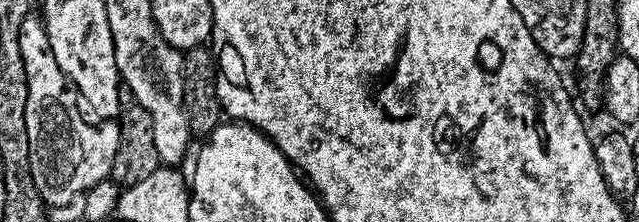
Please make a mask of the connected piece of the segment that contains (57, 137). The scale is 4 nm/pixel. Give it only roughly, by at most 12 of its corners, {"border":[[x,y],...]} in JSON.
{"border":[[38,16],[21,23],[29,167],[44,205],[108,176],[119,127],[83,118]]}

